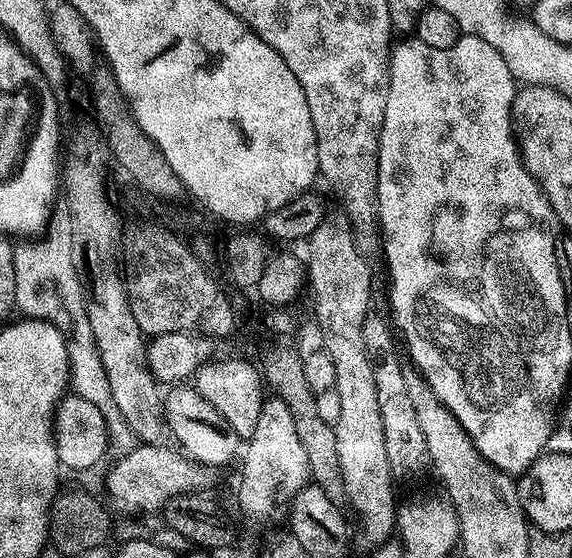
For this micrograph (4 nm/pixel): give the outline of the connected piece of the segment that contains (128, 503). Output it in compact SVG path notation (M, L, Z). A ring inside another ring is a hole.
M136 444L129 454L122 455L109 468L108 475L104 478L104 490L108 493L107 505L113 511L121 510L124 514L152 514L156 510L157 513L163 511L164 505L175 494L185 493L185 459L175 449L167 450L166 447L164 444L159 446Z

